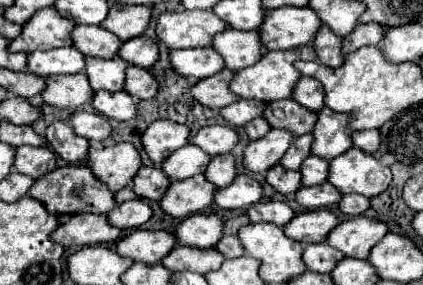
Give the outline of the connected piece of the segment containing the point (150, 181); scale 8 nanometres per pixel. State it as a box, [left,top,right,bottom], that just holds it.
[133,168,171,200]

